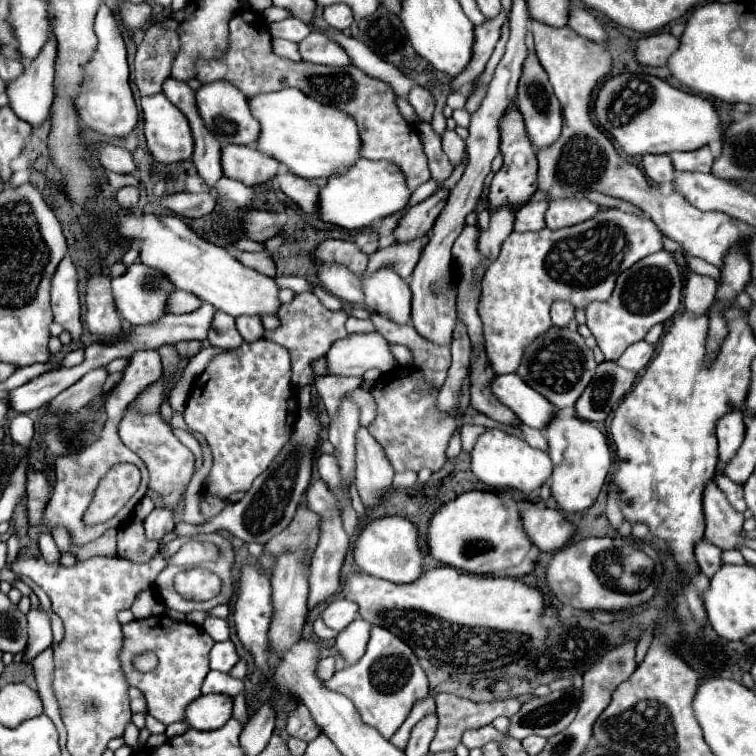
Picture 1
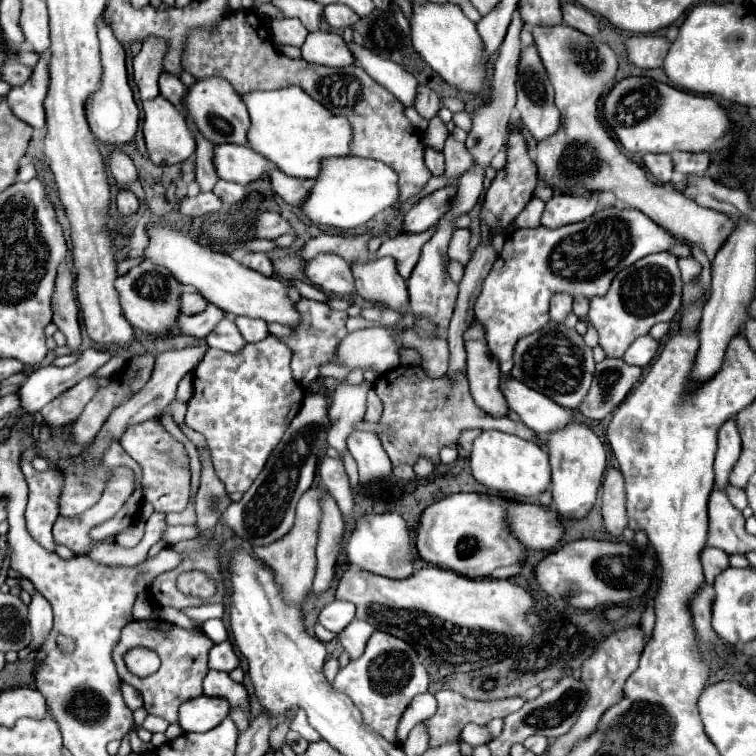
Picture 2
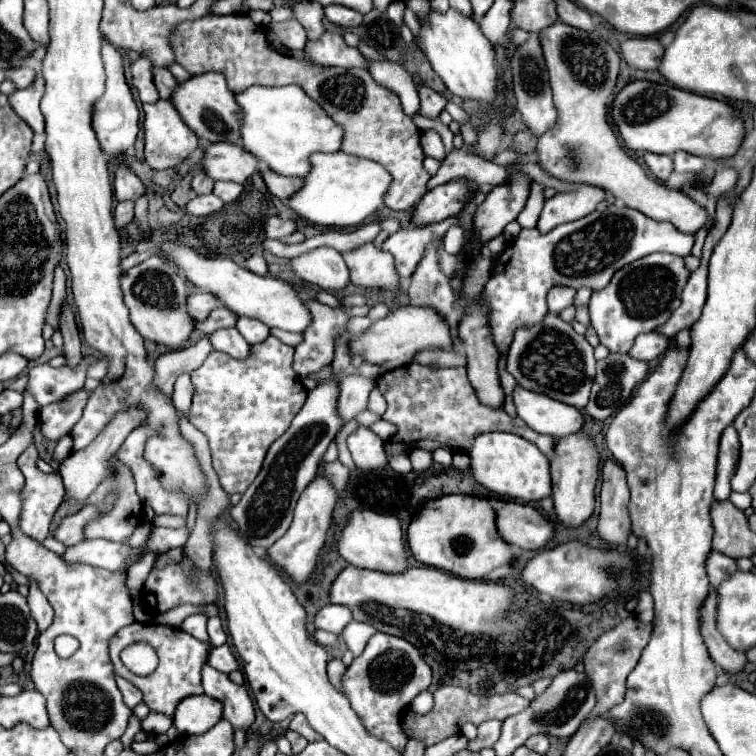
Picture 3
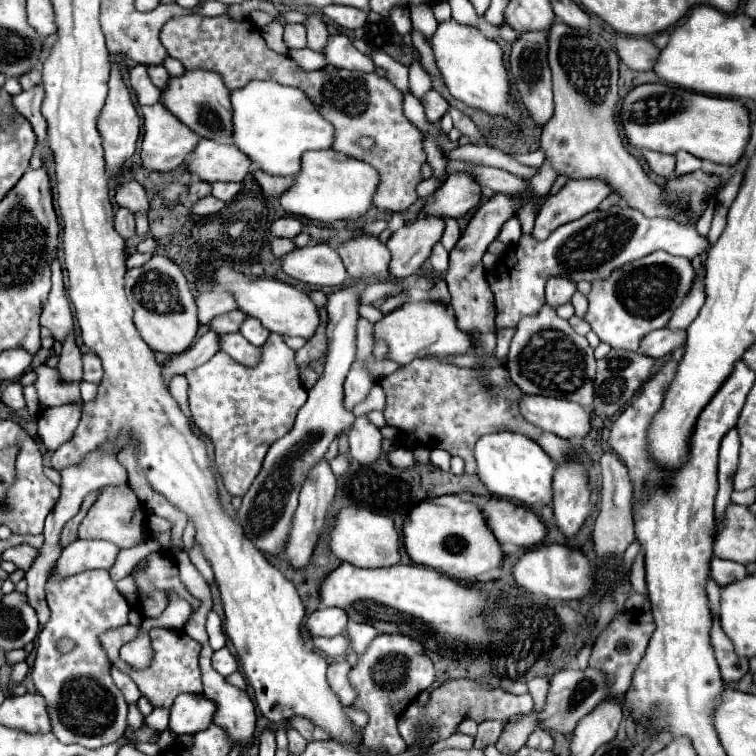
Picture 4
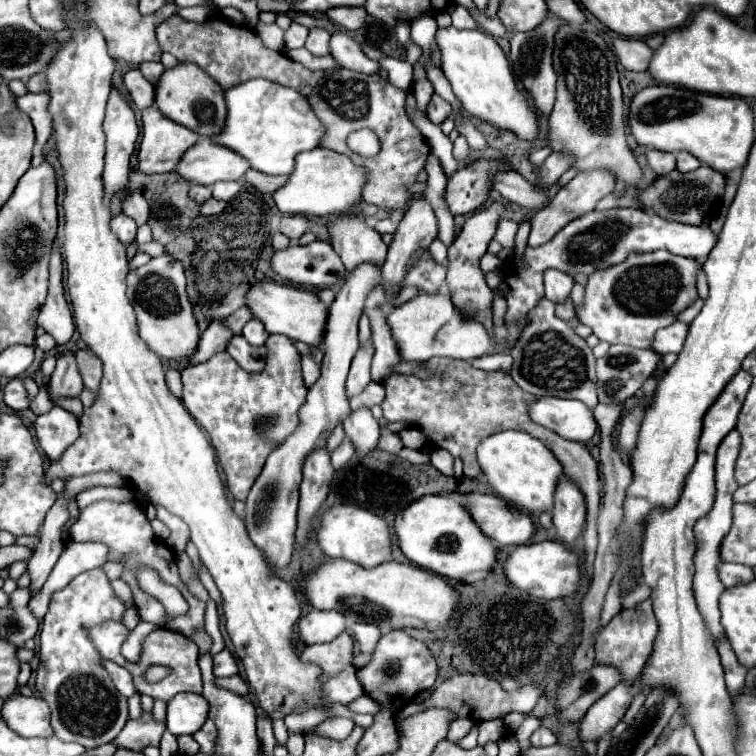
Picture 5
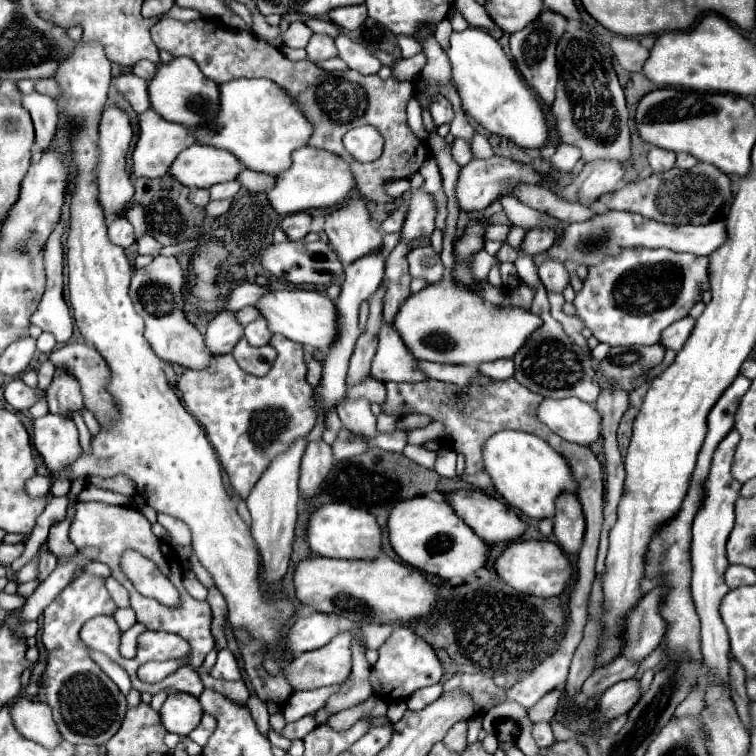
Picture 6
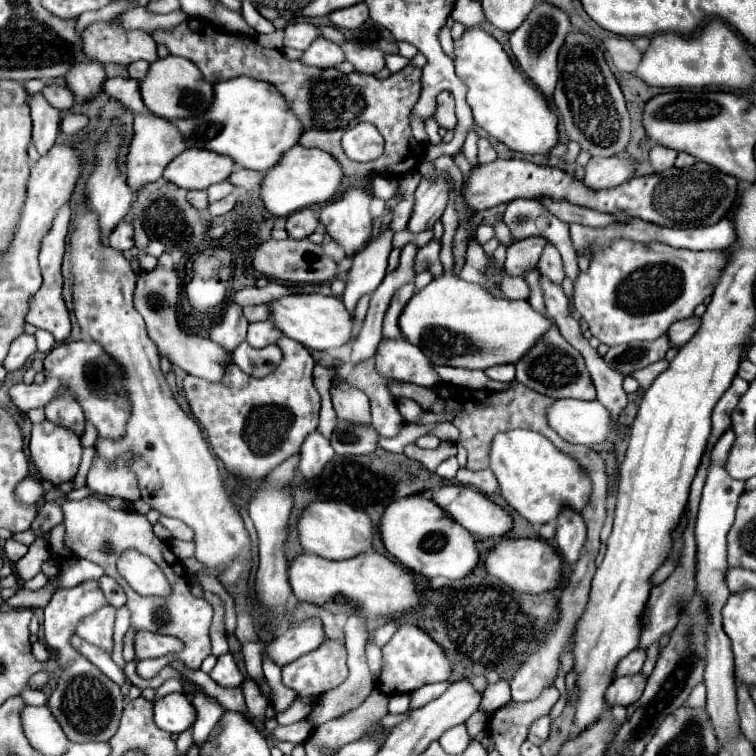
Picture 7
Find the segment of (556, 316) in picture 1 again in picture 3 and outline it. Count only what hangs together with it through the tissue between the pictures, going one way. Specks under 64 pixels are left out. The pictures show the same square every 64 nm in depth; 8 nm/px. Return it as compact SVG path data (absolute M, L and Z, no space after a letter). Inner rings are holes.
M552 286L548 292L548 308L550 312L560 314L564 308L572 306L576 290L570 286Z

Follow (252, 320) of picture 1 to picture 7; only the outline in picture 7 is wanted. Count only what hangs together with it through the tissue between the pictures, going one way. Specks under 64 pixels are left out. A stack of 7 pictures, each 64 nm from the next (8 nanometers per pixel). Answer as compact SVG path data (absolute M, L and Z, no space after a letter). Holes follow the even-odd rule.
M264 320L264 322L254 322L248 326L248 344L254 348L264 348L270 344L276 344L280 340L280 336L284 336L276 324L272 320Z

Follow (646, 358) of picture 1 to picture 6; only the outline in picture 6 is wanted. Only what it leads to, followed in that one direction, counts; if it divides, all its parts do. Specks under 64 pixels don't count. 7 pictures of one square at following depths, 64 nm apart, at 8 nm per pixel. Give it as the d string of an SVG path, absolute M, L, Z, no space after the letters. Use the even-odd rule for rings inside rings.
M686 316L682 320L676 320L674 324L670 324L664 332L662 332L662 338L660 338L660 344L664 344L666 348L672 348L672 350L680 350L684 346L684 342L688 340L688 336L692 334L696 326L696 320Z

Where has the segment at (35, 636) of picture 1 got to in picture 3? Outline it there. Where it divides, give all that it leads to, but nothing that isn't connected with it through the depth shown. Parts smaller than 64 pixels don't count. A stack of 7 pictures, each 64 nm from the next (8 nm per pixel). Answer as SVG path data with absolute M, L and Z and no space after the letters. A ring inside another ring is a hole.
M30 578L30 592L28 592L28 606L32 610L32 616L38 624L38 630L46 630L52 624L52 606L48 604L46 596L42 594L42 590L38 588L38 582L34 578Z

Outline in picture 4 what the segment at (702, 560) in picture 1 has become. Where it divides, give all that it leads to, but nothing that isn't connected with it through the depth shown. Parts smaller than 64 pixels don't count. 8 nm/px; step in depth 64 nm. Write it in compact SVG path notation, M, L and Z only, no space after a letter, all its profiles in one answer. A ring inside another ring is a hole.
M714 558L710 562L710 574L720 586L726 586L726 584L732 584L736 580L744 580L748 576L748 570L746 570L744 564Z

